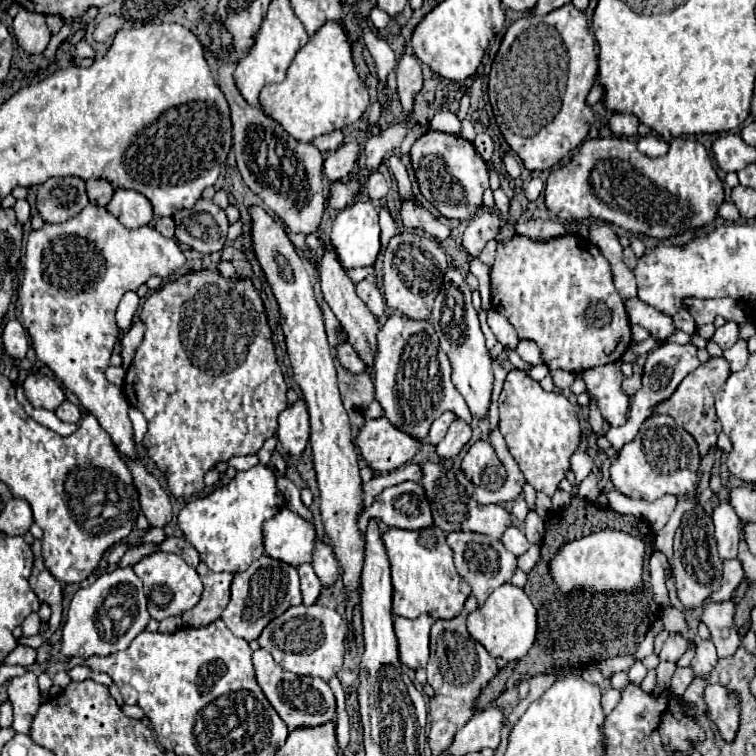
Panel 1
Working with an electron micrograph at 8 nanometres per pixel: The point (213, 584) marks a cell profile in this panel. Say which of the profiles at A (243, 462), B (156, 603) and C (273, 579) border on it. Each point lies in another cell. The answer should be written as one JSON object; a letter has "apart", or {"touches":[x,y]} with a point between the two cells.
{"A":"apart","B":{"touches":[201,592]},"C":{"touches":[229,597]}}

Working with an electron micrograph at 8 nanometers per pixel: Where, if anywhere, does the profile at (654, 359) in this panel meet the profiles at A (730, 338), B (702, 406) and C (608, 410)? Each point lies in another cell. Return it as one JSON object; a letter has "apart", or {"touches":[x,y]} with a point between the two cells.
{"A":"apart","B":{"touches":[677,388]},"C":{"touches":[626,415]}}

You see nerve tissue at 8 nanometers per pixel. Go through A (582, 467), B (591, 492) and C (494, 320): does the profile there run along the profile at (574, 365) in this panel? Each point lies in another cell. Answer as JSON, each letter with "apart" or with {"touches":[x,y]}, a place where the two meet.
{"A":"apart","B":"apart","C":{"touches":[507,321]}}

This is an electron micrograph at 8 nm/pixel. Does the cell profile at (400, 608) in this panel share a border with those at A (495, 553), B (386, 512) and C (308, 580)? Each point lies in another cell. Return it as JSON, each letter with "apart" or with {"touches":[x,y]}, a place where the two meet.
{"A":{"touches":[456,567]},"B":{"touches":[411,529]},"C":"apart"}

